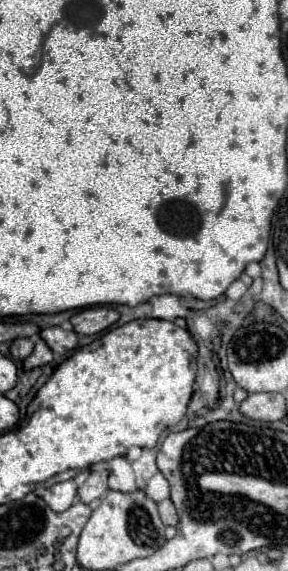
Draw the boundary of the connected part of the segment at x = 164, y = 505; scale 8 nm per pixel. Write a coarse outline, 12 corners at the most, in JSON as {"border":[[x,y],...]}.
{"border":[[171,500],[159,502],[165,526],[177,526],[177,514]]}

